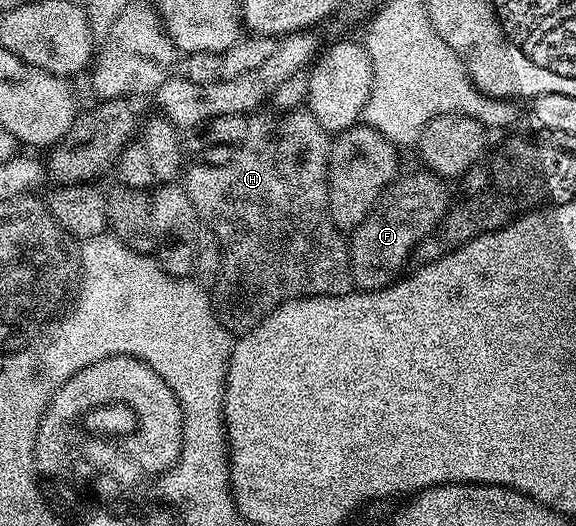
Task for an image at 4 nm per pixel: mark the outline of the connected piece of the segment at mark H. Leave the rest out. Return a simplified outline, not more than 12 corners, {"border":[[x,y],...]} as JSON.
{"border":[[248,117],[183,186],[221,247],[213,313],[250,332],[354,287],[330,133]]}

